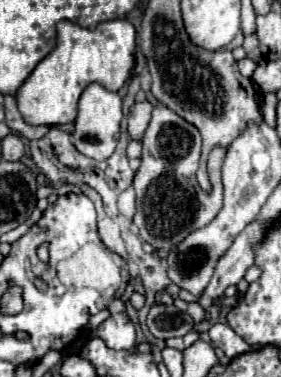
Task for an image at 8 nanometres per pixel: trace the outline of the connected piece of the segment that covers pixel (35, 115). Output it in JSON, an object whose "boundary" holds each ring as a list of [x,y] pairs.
{"boundary":[[[112,19],[100,23],[96,29],[84,29],[72,21],[56,25],[58,43],[32,71],[32,75],[16,91],[18,111],[28,125],[64,125],[76,119],[76,105],[80,93],[90,83],[100,83],[108,91],[118,91],[132,73],[136,31],[126,19]]]}

